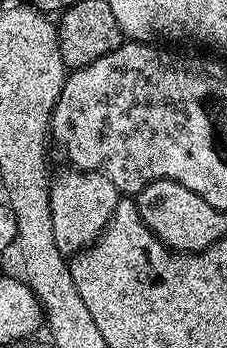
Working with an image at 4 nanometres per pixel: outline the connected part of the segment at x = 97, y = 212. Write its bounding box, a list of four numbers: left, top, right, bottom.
[50,167,121,255]

